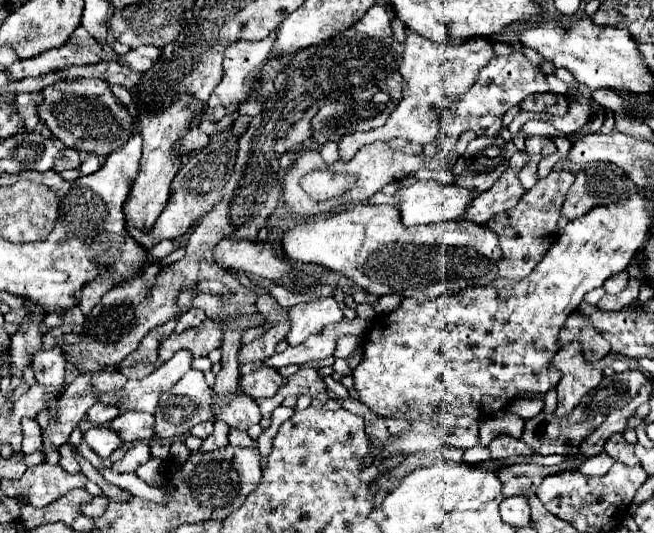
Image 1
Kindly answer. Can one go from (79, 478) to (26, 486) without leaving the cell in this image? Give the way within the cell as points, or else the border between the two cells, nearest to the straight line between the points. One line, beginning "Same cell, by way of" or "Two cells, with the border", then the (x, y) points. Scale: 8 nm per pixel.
Same cell, by way of (77, 479), (41, 473)

